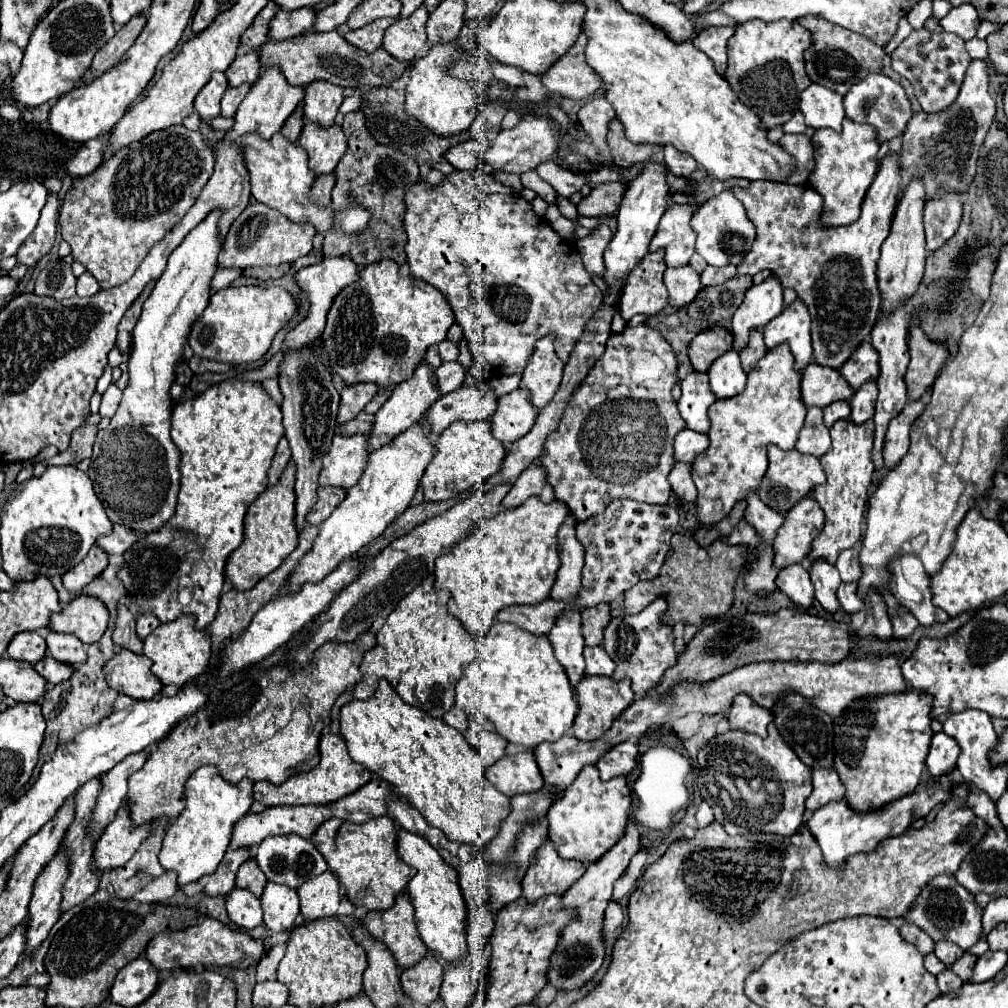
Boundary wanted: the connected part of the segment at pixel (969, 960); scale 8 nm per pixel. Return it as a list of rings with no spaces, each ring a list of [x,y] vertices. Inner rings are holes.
[[[963,954],[955,964],[953,964],[953,972],[963,980],[963,982],[967,982],[969,980],[969,974],[973,974],[973,966],[975,966],[975,956],[971,956],[971,954]]]

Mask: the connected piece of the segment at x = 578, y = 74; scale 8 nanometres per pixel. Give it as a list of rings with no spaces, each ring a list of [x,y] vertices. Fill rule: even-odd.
[[[579,34],[575,46],[551,66],[541,82],[549,94],[561,94],[571,100],[585,100],[601,88],[599,76],[585,62],[587,36]]]

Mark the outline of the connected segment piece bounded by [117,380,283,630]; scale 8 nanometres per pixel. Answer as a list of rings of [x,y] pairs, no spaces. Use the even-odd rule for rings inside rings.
[[[225,380],[211,386],[197,398],[185,400],[173,408],[171,440],[181,452],[181,488],[177,496],[177,510],[165,528],[145,534],[145,540],[137,540],[131,550],[123,554],[125,562],[117,572],[117,578],[123,582],[127,594],[135,600],[137,616],[151,612],[159,622],[171,622],[181,614],[193,614],[199,630],[205,630],[215,620],[227,556],[243,542],[245,512],[249,504],[267,488],[267,470],[271,468],[281,436],[281,410],[259,382]],[[183,586],[193,586],[191,600],[187,604],[179,600]]]

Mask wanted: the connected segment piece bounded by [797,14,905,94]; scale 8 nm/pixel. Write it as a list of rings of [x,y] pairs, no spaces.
[[[813,14],[799,18],[797,22],[811,32],[813,44],[809,50],[805,50],[805,66],[807,66],[807,74],[811,78],[811,82],[821,84],[837,94],[847,94],[847,90],[853,84],[861,82],[871,72],[883,72],[897,82],[905,80],[897,72],[891,70],[891,56],[875,42],[869,42],[869,38],[865,38],[863,34],[851,32],[847,28],[841,28],[841,26],[829,22],[821,16],[813,16]]]

